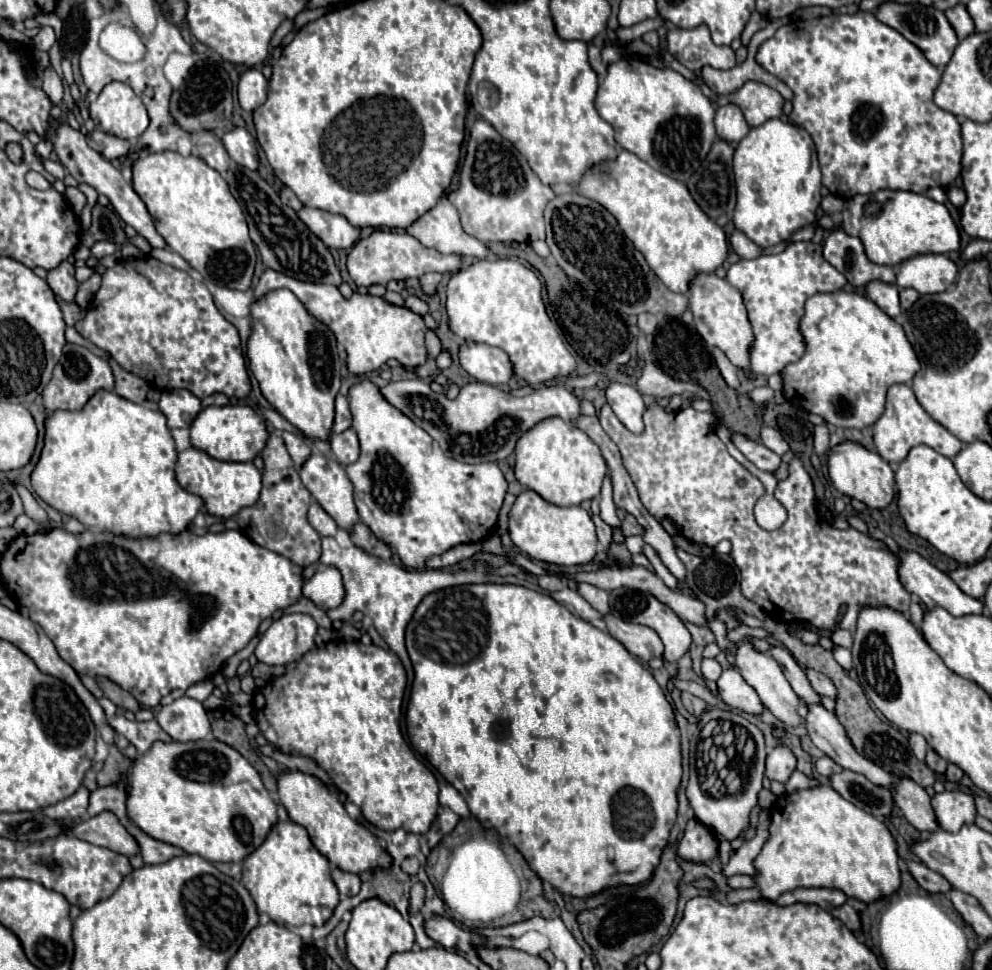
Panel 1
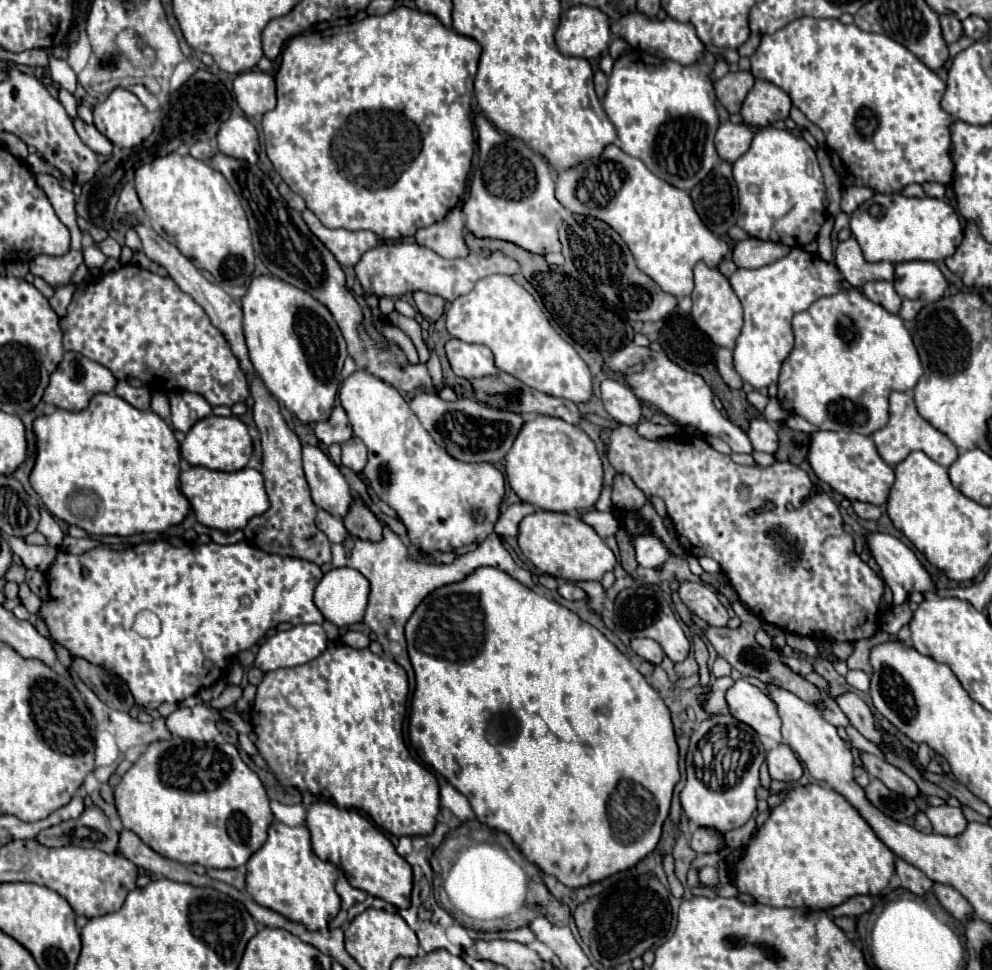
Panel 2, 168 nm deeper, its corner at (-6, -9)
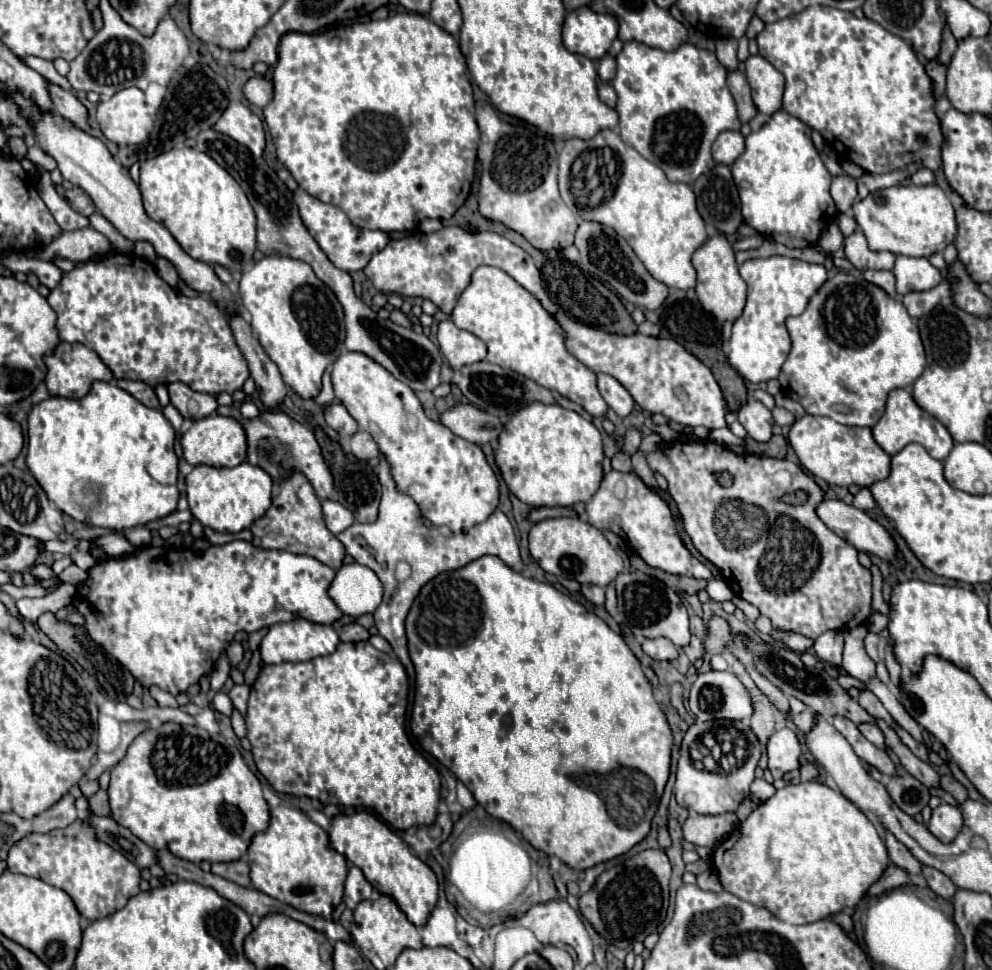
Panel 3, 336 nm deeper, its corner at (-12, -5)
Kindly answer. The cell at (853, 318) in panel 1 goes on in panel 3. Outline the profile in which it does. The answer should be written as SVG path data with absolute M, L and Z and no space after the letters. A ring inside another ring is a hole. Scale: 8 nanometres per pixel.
M861 273L833 275L809 301L805 313L787 319L793 347L781 367L779 383L785 395L799 401L809 415L825 415L841 425L873 427L885 413L885 399L891 389L909 387L925 369L925 351L917 325L901 301L867 283Z

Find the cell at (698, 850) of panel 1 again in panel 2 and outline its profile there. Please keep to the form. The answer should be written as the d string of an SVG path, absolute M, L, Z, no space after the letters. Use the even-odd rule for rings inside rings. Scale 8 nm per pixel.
M697 827L691 835L691 849L695 853L713 853L713 851L721 851L723 847L725 847L725 839L715 829Z

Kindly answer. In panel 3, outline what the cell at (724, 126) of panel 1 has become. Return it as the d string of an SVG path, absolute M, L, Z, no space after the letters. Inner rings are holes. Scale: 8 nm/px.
M723 131L713 143L713 159L715 163L733 165L737 155L745 151L745 137L739 131Z

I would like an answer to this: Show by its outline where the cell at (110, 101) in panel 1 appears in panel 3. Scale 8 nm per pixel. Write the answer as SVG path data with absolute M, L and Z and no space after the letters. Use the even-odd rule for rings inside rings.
M137 87L121 89L109 101L101 101L97 121L103 135L119 147L143 143L153 129L153 117L145 103L145 93Z

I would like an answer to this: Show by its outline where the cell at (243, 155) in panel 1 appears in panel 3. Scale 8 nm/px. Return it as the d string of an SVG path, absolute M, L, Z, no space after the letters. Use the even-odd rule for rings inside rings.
M231 101L229 107L223 111L221 119L213 127L223 135L229 135L237 143L249 147L253 153L263 153L265 149L265 131L261 119L243 103Z

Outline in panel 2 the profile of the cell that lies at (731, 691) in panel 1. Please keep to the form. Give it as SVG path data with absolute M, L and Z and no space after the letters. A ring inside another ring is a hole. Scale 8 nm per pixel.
M739 679L725 697L735 719L753 727L759 735L767 735L777 743L781 741L781 717L769 695L749 681Z

